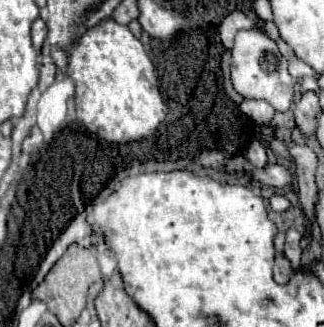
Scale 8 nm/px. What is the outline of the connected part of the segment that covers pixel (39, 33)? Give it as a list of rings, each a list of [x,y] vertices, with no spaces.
[[[38,17],[38,19],[32,23],[32,43],[34,43],[34,49],[36,49],[36,51],[42,49],[42,43],[44,43],[44,39],[46,39],[46,35],[48,35],[48,27],[46,27],[46,23]]]

